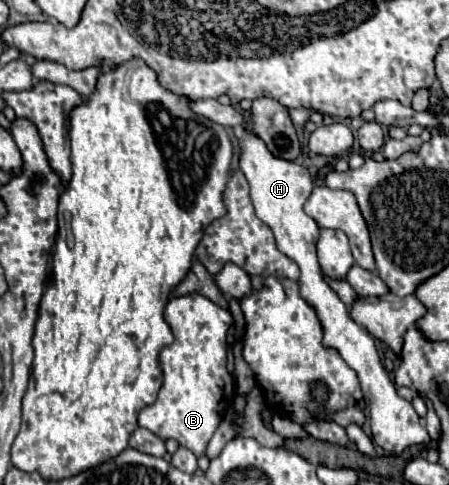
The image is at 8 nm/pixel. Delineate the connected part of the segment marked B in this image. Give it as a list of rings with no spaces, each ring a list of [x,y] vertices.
[[[190,293],[172,297],[164,309],[164,319],[174,333],[174,343],[158,355],[162,387],[158,399],[140,411],[138,425],[160,439],[176,439],[196,457],[202,457],[224,411],[234,399],[234,379],[226,369],[226,335],[232,325],[232,315],[210,299]]]

